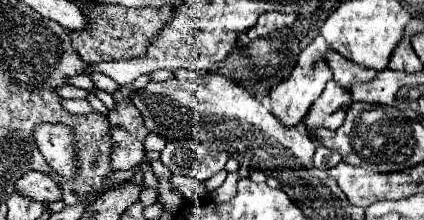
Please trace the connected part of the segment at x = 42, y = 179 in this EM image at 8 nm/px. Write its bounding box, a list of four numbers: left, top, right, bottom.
[16,172,60,202]

